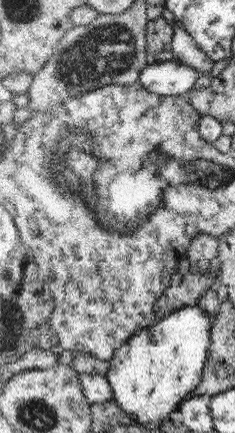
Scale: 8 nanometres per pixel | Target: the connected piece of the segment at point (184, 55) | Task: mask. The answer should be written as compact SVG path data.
M184 26L176 28L174 40L174 55L180 63L188 64L204 74L209 74L216 66L214 58L198 45L198 42L189 34Z

